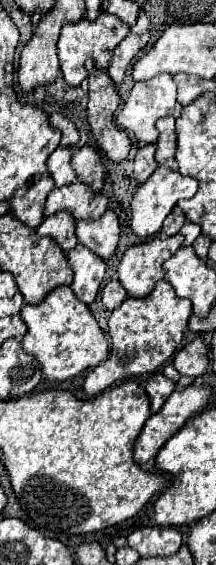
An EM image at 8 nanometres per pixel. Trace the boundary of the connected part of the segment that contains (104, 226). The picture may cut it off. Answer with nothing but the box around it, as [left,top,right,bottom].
[76,210,120,258]

